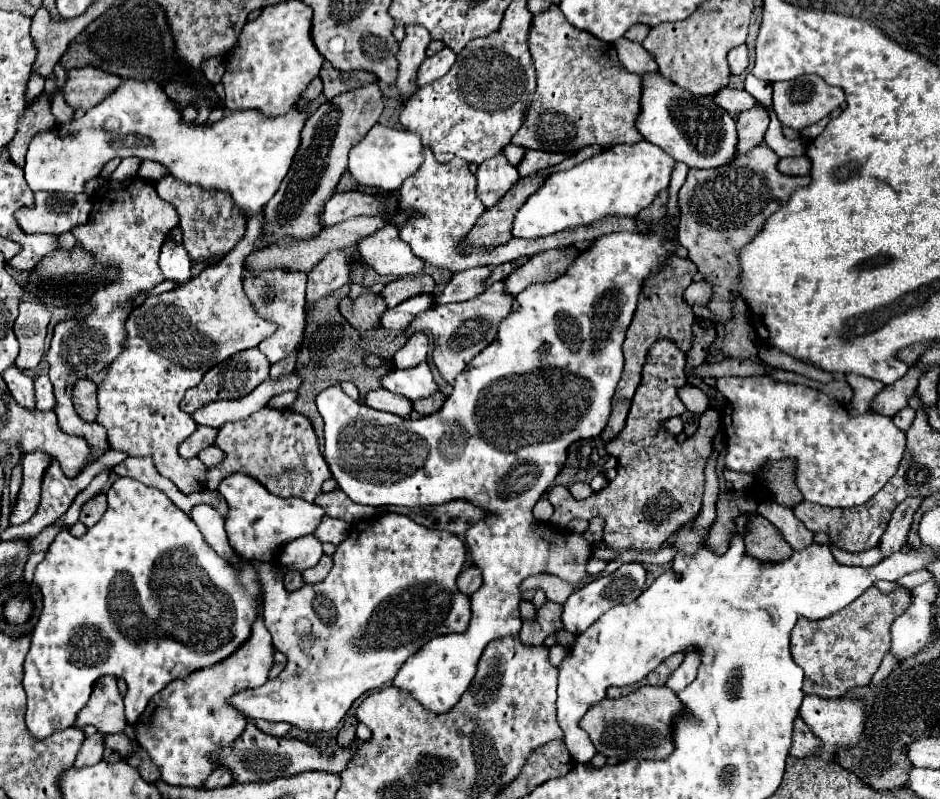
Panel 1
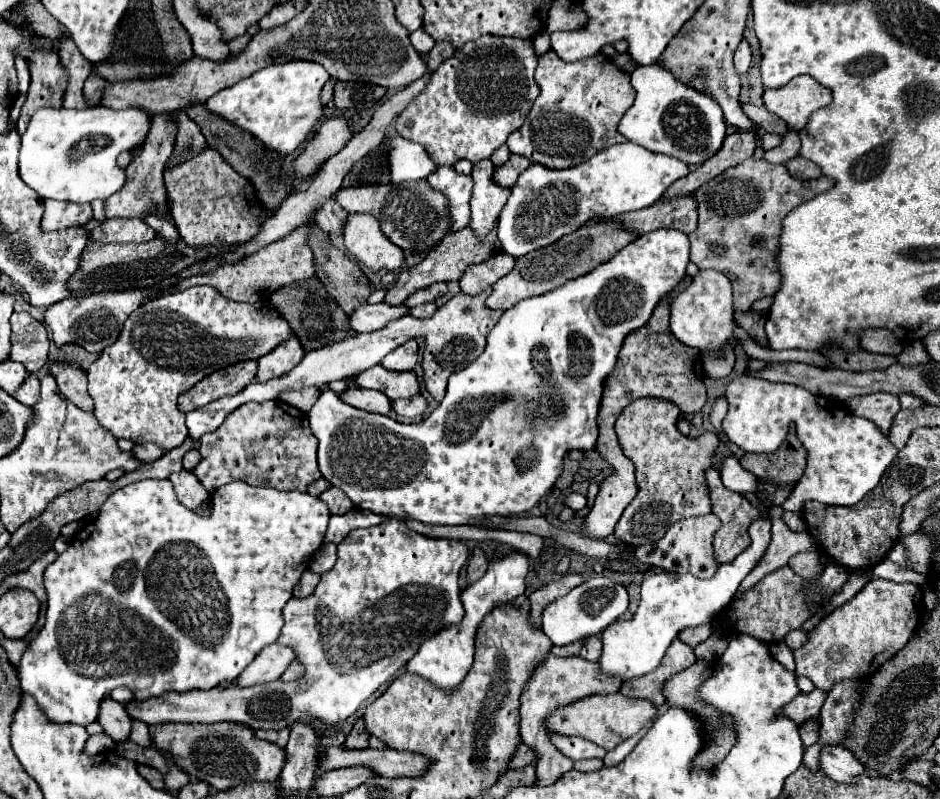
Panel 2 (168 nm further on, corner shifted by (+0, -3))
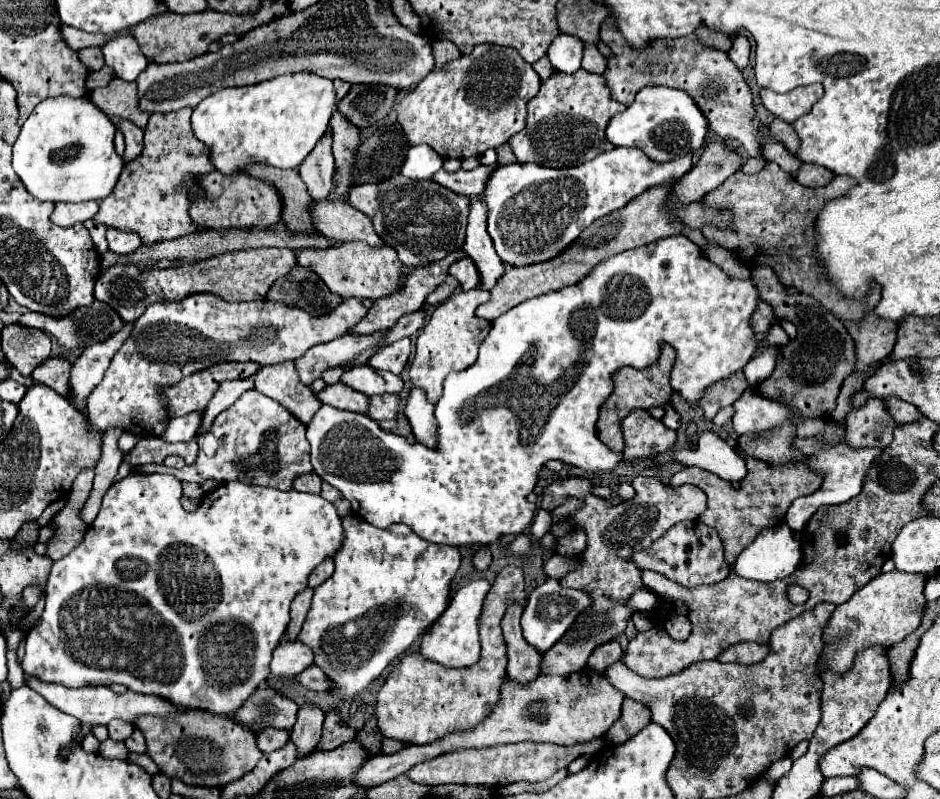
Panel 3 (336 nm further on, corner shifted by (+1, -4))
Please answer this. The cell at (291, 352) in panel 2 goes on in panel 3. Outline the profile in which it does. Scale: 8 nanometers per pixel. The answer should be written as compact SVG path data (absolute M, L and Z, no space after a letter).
M294 361L262 365L254 375L254 387L262 395L276 399L302 423L310 423L322 405L320 399L316 399L316 393L300 383Z

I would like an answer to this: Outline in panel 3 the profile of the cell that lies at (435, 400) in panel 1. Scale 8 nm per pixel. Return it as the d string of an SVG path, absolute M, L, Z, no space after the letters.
M374 395L370 397L370 409L366 415L370 415L374 421L384 421L384 419L396 419L398 417L398 405L400 397L398 395Z

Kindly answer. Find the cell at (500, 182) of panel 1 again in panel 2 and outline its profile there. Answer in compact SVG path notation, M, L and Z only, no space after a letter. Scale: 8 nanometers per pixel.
M479 160L473 164L473 172L471 172L475 180L475 188L471 196L469 228L477 238L485 238L495 228L499 212L511 194L511 188L501 188L495 186L495 182L491 182L491 170L493 164L489 160L487 162Z

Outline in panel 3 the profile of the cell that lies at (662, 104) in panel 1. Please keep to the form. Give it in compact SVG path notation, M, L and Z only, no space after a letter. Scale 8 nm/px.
M644 87L638 91L634 103L624 113L614 115L606 127L606 137L610 143L618 147L638 147L658 163L674 161L702 149L706 133L706 117L694 99L690 99L686 91L670 87Z

